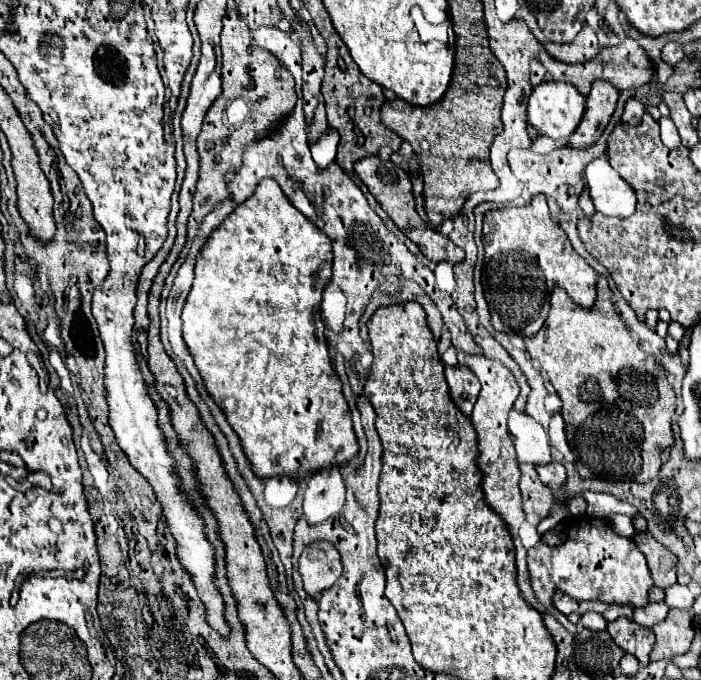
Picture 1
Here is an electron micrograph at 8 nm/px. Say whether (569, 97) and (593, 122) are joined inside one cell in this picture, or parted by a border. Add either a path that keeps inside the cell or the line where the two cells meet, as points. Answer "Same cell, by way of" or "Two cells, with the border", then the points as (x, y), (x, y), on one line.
Two cells, with the border (566, 142), (571, 137), (571, 134), (580, 126), (581, 120), (584, 118), (586, 97)

